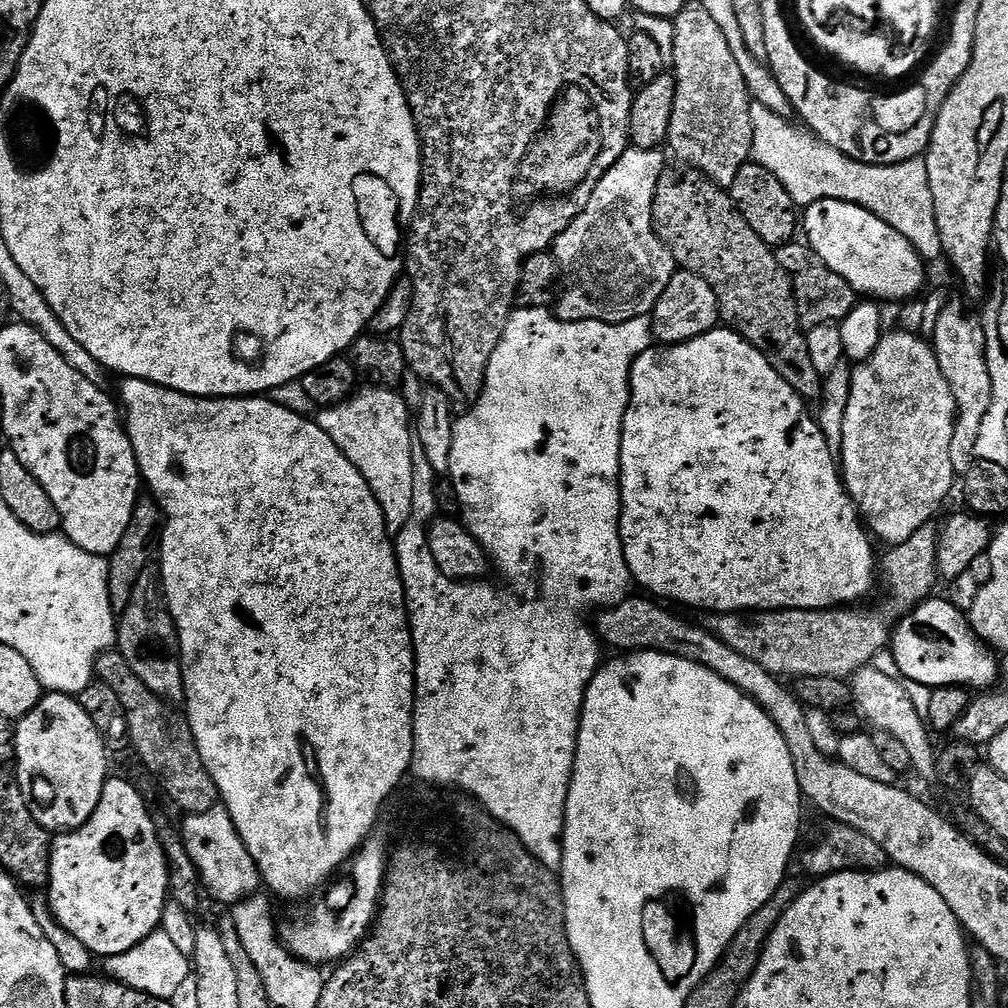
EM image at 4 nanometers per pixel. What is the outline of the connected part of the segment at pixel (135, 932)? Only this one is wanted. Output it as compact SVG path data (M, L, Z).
M110 778L104 784L102 798L98 802L92 817L80 828L73 828L70 832L57 835L52 844L52 868L48 872L48 886L46 889L48 907L52 909L52 914L56 917L57 922L70 934L74 934L74 938L78 938L78 942L82 942L82 946L86 946L91 950L93 957L100 958L100 956L105 956L105 958L111 958L120 956L123 952L130 951L131 948L137 948L149 934L161 927L164 908L170 903L168 863L162 854L162 846L158 842L158 834L152 818L153 813L151 811L148 812L143 798L140 797L139 790L130 781Z

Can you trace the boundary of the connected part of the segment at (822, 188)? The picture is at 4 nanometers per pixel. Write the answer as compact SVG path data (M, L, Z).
M753 103L750 110L750 122L754 126L751 159L766 166L766 170L786 186L786 194L790 194L798 206L819 200L845 200L857 204L898 230L925 261L941 259L934 198L930 194L930 178L923 159L897 164L863 164L834 150L834 146L822 143L799 123L791 124L793 121L789 117L774 114L774 110L766 110L766 106L757 103Z

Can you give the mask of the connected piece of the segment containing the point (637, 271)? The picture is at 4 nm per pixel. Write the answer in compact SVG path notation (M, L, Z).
M631 146L627 148L622 154L622 158L618 158L618 162L614 166L610 166L610 170L606 170L606 174L600 179L598 186L594 186L594 194L590 198L590 202L586 202L586 210L582 214L578 214L578 218L574 218L574 222L570 222L570 226L566 226L563 234L556 237L554 255L556 261L560 263L562 287L559 289L558 299L554 305L554 315L559 320L565 320L566 322L597 320L607 324L621 324L639 316L648 316L652 311L652 307L658 302L658 298L662 298L662 290L666 290L666 286L670 286L670 278L678 271L678 265L676 259L670 254L668 247L658 238L658 234L652 225L652 207L656 197L656 187L661 176L665 175L666 172L662 153L663 151L655 148L634 148Z

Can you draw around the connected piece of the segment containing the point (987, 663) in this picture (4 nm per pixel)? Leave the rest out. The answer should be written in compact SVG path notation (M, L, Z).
M929 598L922 604L911 609L910 614L905 615L897 623L890 641L892 657L896 659L896 665L900 676L904 680L912 680L916 684L924 684L927 688L945 688L951 684L959 684L969 690L988 690L995 685L998 679L998 660L972 631L965 613L950 605L947 599Z

